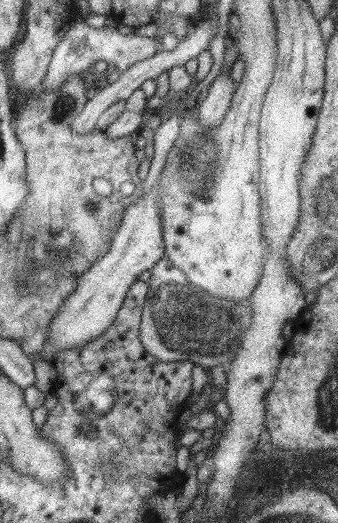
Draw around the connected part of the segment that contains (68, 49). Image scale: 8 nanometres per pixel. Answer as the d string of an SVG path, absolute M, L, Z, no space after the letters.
M85 19L79 23L74 22L69 30L52 55L47 75L42 81L42 87L45 87L45 91L59 89L65 83L65 79L85 71L85 69L101 60L107 61L108 65L114 65L117 71L123 73L134 63L149 59L155 53L160 52L163 37L166 34L172 34L169 22L165 22L157 27L156 35L152 39L141 37L134 33L121 35L119 29L113 27L105 26L97 29L97 27L91 27Z

